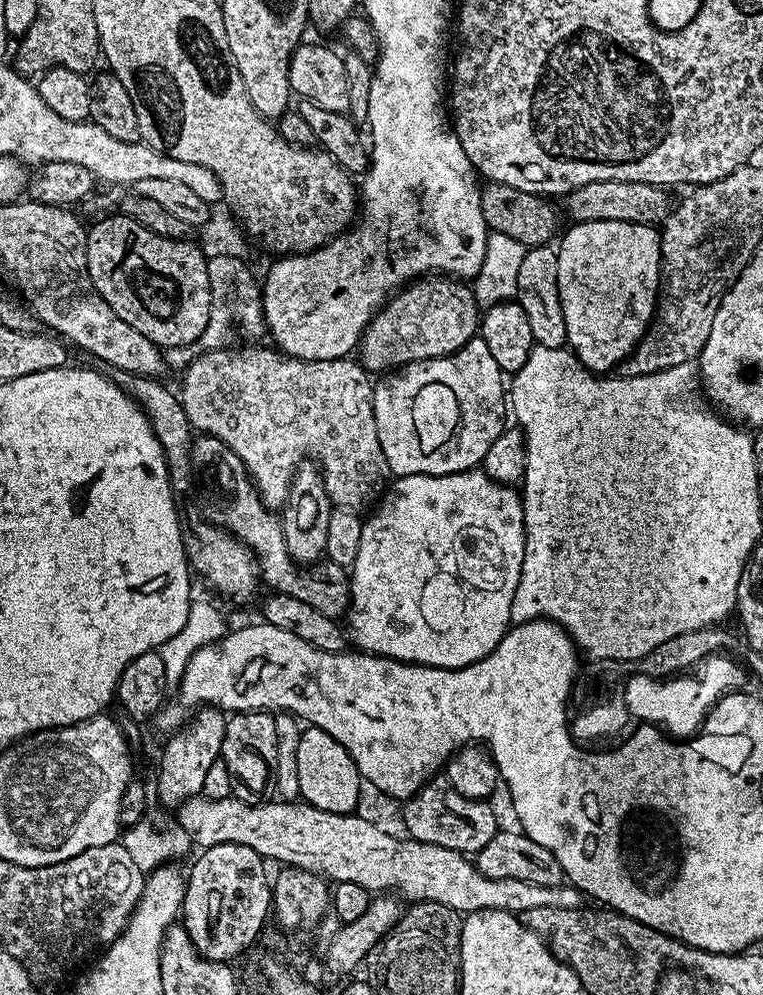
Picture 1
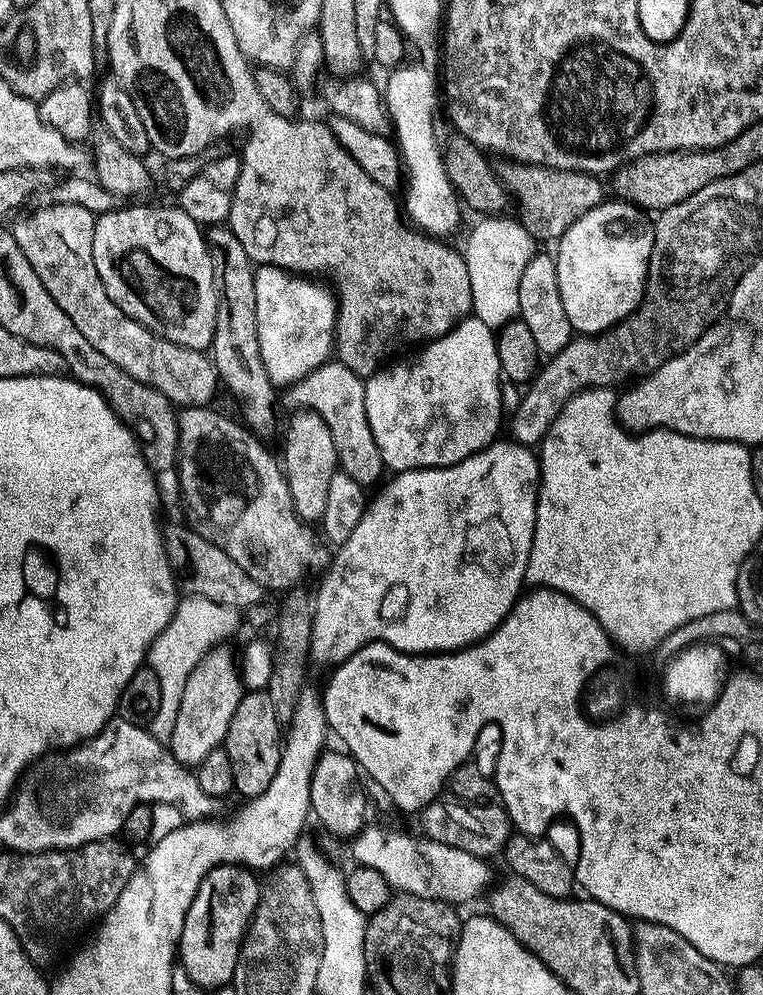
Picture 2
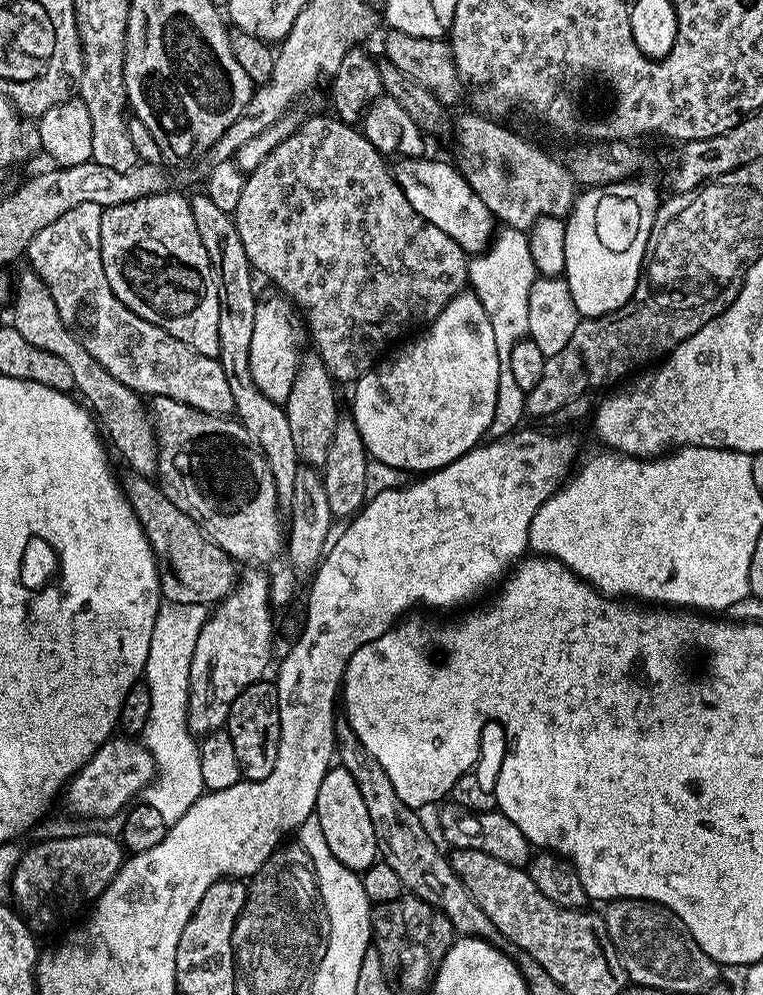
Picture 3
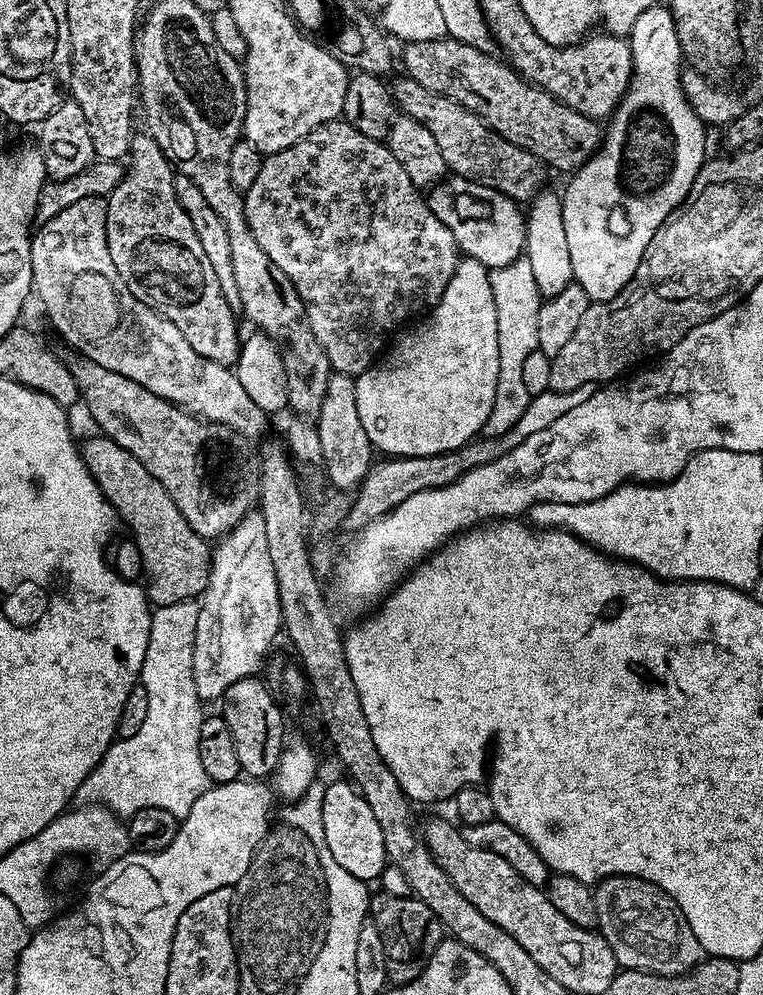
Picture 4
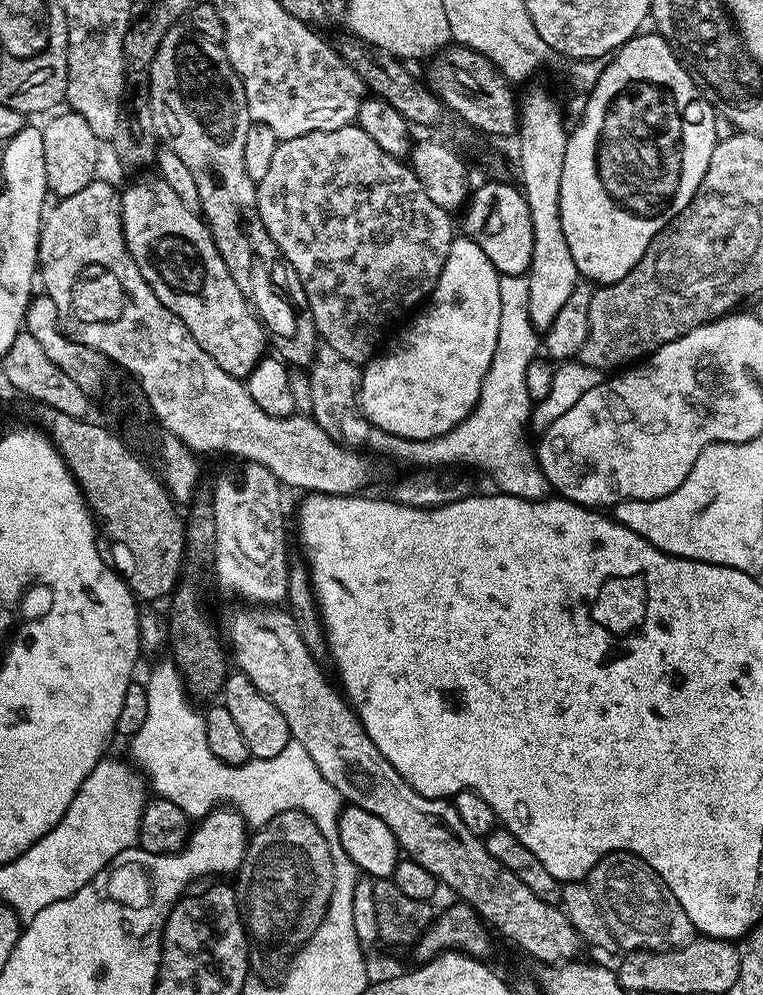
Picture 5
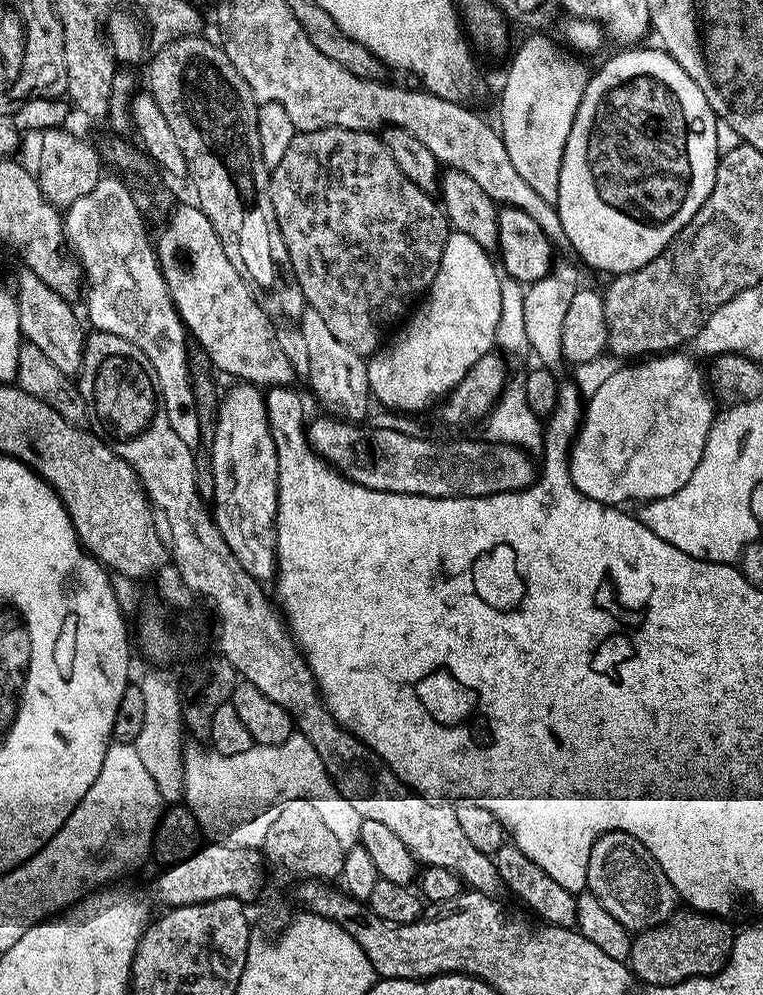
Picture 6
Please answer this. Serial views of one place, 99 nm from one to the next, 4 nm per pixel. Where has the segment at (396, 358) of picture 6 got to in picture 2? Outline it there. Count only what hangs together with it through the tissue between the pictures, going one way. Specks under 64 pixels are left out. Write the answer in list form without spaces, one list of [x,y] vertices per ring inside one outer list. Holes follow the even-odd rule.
[[[469,314],[460,323],[454,325],[444,336],[440,336],[437,340],[427,341],[420,350],[421,352],[417,354],[416,361],[412,365],[389,363],[364,380],[364,389],[366,390],[366,418],[370,422],[370,430],[374,434],[374,442],[378,442],[378,450],[384,459],[384,467],[393,473],[407,472],[410,468],[445,468],[451,464],[462,462],[493,443],[498,436],[496,431],[500,428],[500,416],[502,417],[500,386],[502,377],[500,375],[500,363],[498,362],[496,332],[493,328],[486,326],[486,322],[479,320],[476,315]]]

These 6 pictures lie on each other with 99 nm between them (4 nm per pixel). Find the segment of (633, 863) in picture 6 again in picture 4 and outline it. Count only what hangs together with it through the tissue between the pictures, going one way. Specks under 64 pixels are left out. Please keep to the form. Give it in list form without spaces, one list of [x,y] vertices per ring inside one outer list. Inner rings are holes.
[[[608,876],[595,885],[594,891],[599,935],[604,936],[610,950],[614,950],[614,958],[621,969],[653,972],[659,976],[680,976],[700,963],[702,949],[698,938],[694,938],[694,930],[690,930],[690,922],[686,922],[686,914],[678,910],[675,902],[658,885],[636,876]]]

